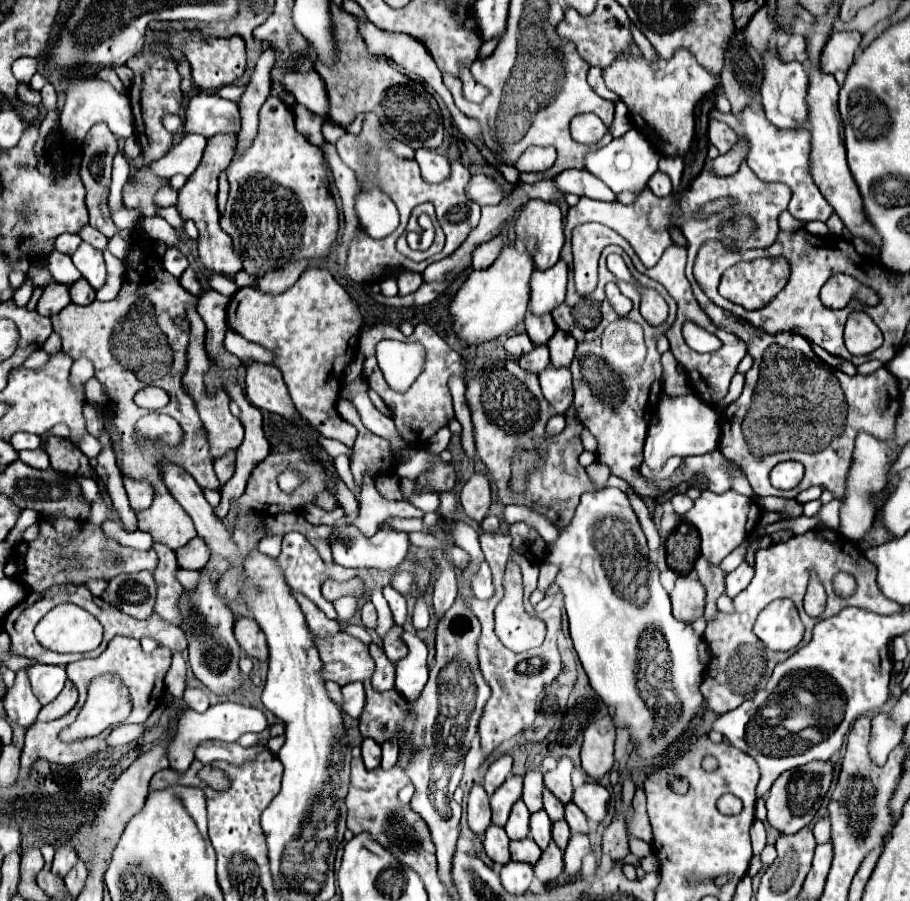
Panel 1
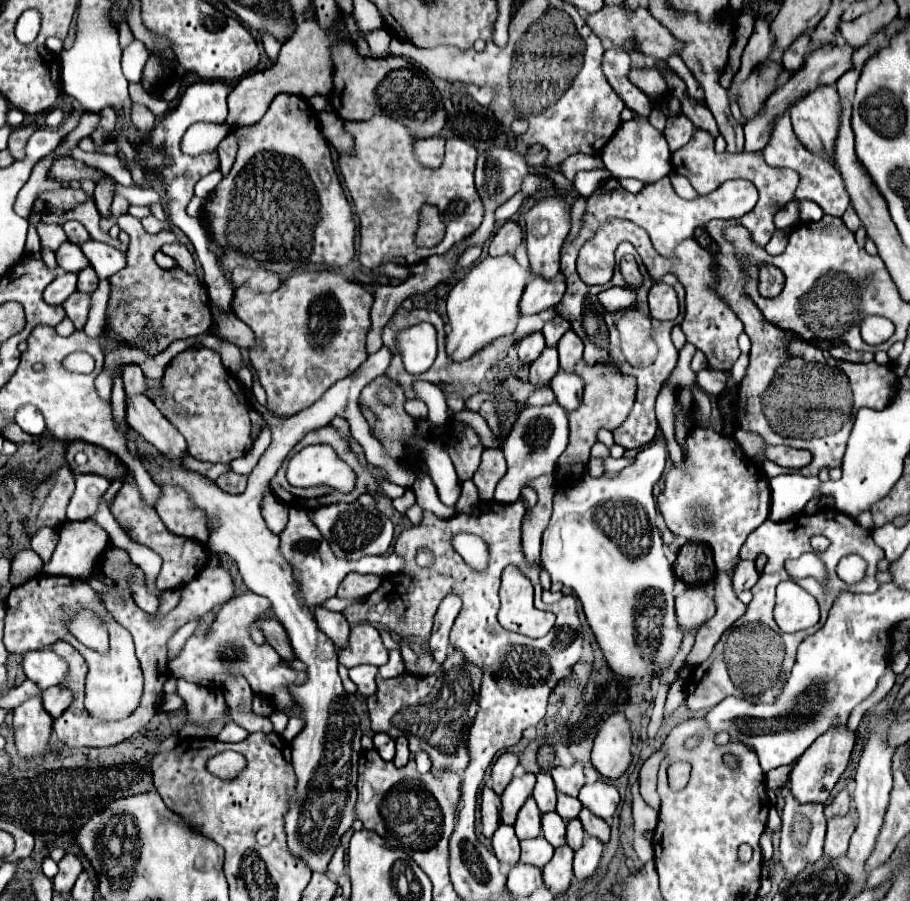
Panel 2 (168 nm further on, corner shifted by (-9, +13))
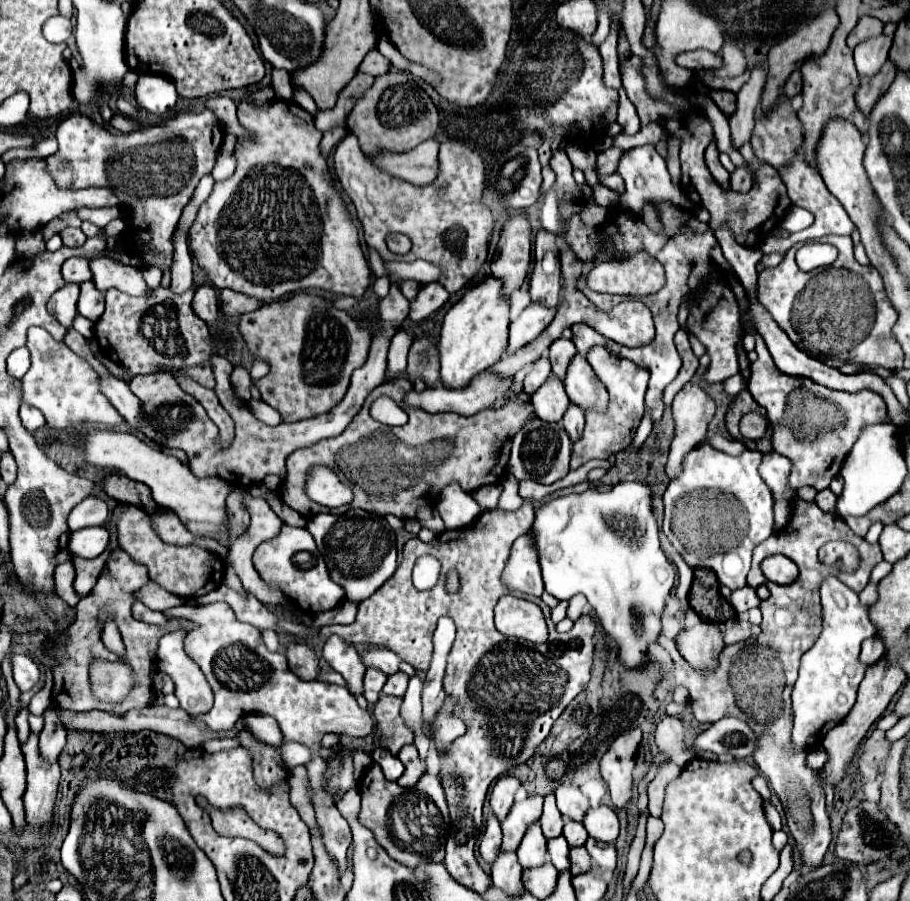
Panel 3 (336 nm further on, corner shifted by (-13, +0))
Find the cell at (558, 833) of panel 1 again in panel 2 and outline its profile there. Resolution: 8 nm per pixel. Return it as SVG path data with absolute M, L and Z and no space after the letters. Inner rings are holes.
M572 819L572 821L568 823L566 843L568 843L568 847L574 849L574 851L576 851L578 847L582 847L582 843L584 843L584 829L582 829L582 823L580 823L578 819Z

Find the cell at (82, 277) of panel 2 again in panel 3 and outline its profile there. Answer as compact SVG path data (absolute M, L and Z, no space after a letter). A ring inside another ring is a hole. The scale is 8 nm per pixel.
M92 282L80 284L80 300L78 300L78 312L86 316L88 320L96 322L104 312L104 294L96 290Z

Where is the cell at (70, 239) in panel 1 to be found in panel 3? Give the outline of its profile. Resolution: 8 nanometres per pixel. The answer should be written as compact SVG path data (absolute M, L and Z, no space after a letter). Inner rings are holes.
M64 228L60 232L60 236L64 240L64 246L68 246L68 248L78 248L78 246L82 246L86 242L86 236L84 236L84 232L80 228Z

